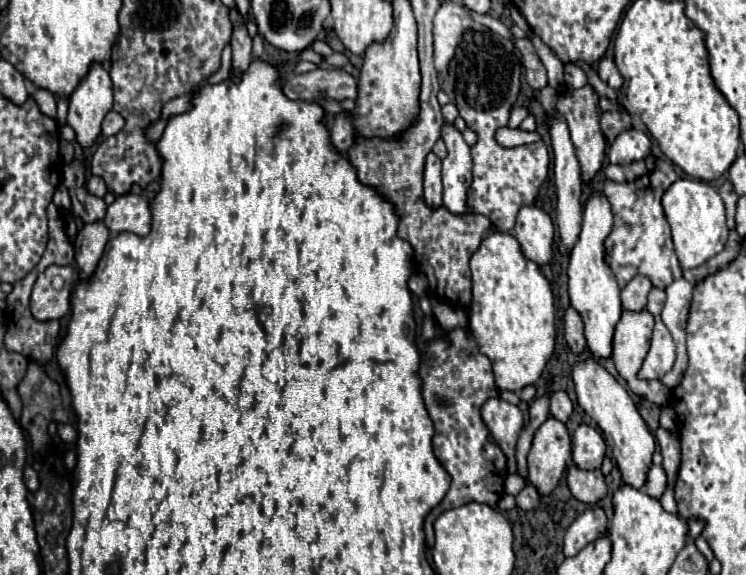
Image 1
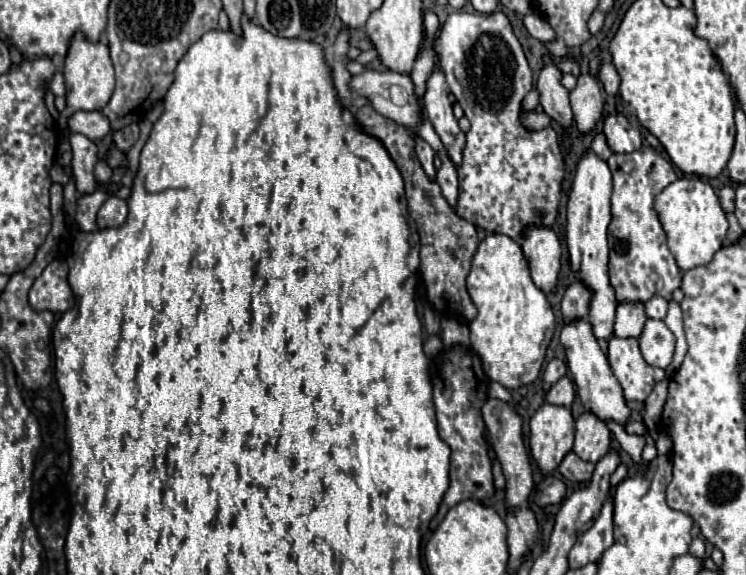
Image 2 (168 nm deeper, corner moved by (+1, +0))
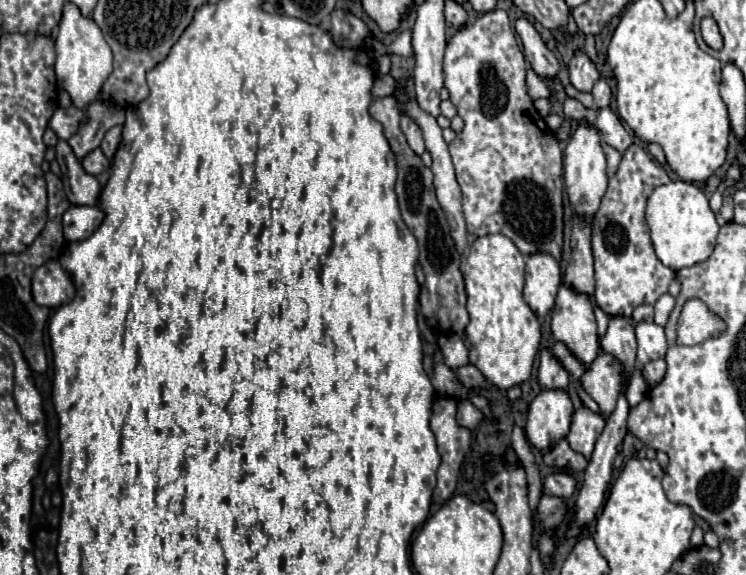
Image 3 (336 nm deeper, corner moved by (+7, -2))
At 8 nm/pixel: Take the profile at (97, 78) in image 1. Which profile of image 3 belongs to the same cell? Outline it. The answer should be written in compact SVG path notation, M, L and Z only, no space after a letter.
M66 2L56 36L56 78L60 78L60 84L72 96L74 106L84 108L96 100L102 84L110 74L112 50L104 40L98 24L92 18L82 16L82 12L72 2Z

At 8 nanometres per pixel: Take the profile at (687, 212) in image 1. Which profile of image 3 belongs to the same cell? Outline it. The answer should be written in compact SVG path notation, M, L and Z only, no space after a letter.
M670 182L666 186L654 188L648 198L646 222L652 232L652 244L660 262L672 270L680 270L686 266L694 266L704 262L716 244L718 222L708 204L706 194L690 182Z

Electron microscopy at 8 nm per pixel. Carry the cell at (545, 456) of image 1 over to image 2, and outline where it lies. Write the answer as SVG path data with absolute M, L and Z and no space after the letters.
M542 404L530 420L530 454L542 474L556 470L572 450L574 420L568 408Z

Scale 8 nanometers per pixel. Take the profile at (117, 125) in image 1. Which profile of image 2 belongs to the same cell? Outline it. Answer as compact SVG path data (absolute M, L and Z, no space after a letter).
M76 112L68 120L70 132L80 132L90 140L102 140L110 134L110 120L100 112Z

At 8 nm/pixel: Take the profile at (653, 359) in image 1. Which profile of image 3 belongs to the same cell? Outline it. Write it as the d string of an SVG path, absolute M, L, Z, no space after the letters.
M654 322L636 324L636 340L638 340L638 364L644 366L656 358L664 358L668 344L662 326Z

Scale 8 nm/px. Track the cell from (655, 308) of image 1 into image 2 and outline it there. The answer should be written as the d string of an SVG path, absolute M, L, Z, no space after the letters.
M662 296L650 298L644 306L646 306L648 318L658 318L658 320L662 320L662 318L666 318L666 314L668 314L668 300L664 300Z

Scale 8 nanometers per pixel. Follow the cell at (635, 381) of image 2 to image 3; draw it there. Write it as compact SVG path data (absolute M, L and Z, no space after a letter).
M602 352L584 372L580 384L584 388L586 394L592 396L592 400L596 400L596 404L600 406L600 414L604 418L608 418L616 406L618 394L622 390L622 366L620 362Z

